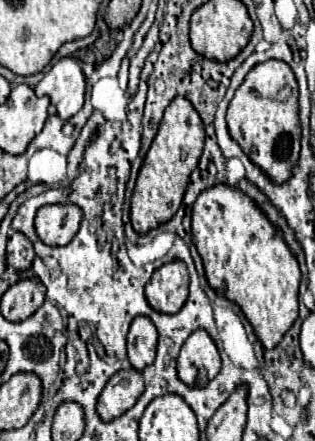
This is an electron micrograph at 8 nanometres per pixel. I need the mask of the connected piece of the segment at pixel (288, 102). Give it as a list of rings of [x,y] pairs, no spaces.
[[[265,60],[257,64],[237,88],[229,110],[227,126],[231,138],[243,152],[277,184],[285,182],[291,174],[291,164],[299,158],[299,86],[293,70],[283,60]]]

